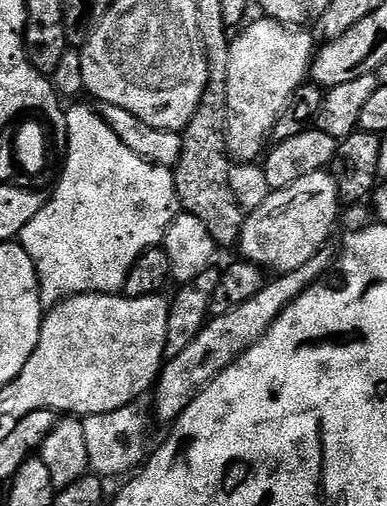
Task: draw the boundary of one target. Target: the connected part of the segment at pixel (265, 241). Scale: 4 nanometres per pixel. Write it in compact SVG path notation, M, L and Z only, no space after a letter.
M329 170L308 173L308 177L300 177L288 189L271 191L260 209L243 218L237 250L242 251L245 262L255 263L267 273L275 276L292 273L300 265L308 265L327 246L337 219L339 222L340 200L333 174Z

